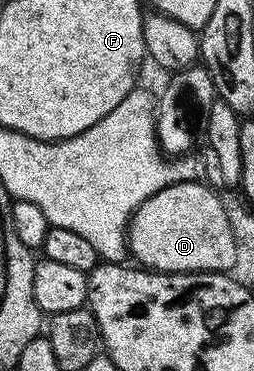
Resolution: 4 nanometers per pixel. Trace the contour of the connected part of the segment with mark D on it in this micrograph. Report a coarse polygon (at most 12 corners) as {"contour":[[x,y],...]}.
{"contour":[[173,183],[134,211],[133,262],[225,272],[236,238],[220,194]]}

